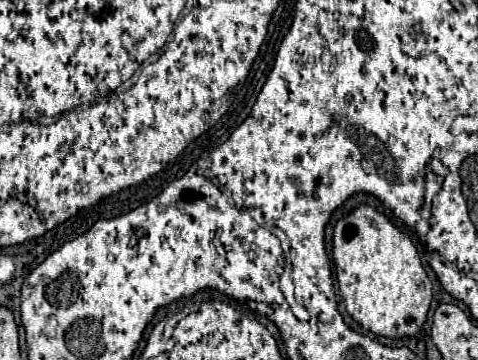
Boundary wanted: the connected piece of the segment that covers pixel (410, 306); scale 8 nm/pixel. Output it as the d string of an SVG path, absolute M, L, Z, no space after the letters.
M357 206L337 222L333 232L333 262L341 300L353 320L365 330L385 338L407 338L415 336L427 322L433 290L421 258L407 234L395 228L373 206Z

